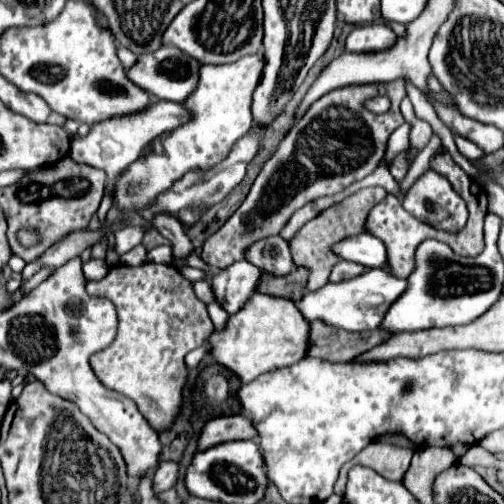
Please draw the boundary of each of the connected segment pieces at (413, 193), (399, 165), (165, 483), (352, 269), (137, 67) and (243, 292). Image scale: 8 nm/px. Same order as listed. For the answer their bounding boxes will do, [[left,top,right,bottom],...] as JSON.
[[401,169,467,233],[389,153,409,181],[153,461,179,493],[329,261,365,283],[127,47,199,101],[211,261,261,315]]

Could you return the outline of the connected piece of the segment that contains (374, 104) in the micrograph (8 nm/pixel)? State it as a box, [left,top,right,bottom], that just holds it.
[365,96,390,115]

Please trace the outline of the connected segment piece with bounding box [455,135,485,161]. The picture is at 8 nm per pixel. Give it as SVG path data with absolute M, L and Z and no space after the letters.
M455 135L455 143L457 143L457 147L459 147L459 151L467 157L467 159L481 159L485 153L475 145L475 143L471 143L469 139L465 139L465 137L461 137L461 135Z

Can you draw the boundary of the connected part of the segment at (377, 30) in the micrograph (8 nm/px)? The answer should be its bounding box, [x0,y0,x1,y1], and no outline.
[347,23,395,53]

